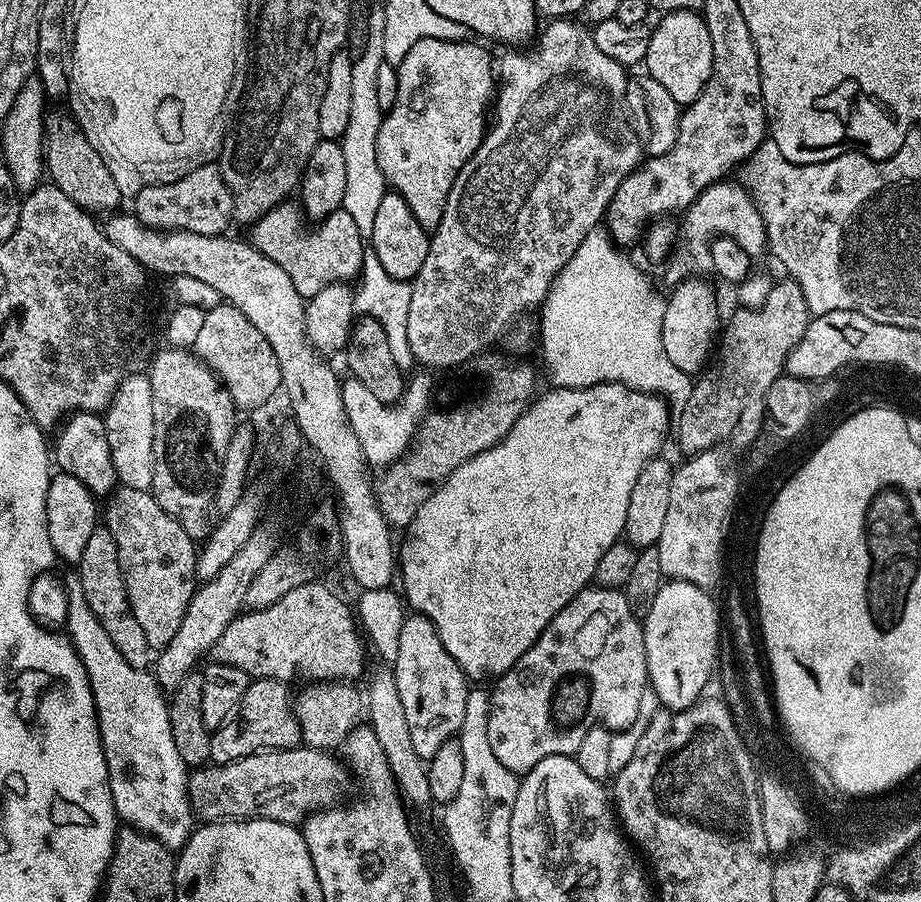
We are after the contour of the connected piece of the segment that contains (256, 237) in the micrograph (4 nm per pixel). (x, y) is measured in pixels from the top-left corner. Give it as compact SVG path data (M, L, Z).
M285 202L274 206L274 210L251 225L250 243L259 252L266 254L266 258L278 262L278 266L282 266L286 274L290 274L294 290L298 290L302 297L316 296L320 290L331 284L355 281L361 275L366 240L361 236L358 226L354 226L354 218L341 210L331 212L326 219L319 221L317 228L320 229L313 236L308 236L308 227L310 224L301 205Z

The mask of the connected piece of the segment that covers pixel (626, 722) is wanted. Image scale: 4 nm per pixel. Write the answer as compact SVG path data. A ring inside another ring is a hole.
M589 586L585 588L583 592L579 592L578 595L548 623L546 630L542 630L542 634L534 642L534 646L530 646L530 650L526 650L526 654L522 654L522 658L518 658L518 662L506 675L499 677L499 679L495 681L494 687L496 687L496 689L491 689L491 700L489 702L490 747L494 752L495 758L497 758L498 762L500 762L506 770L515 774L527 774L534 765L538 762L542 762L542 758L550 758L551 756L572 756L578 750L578 746L582 746L582 738L586 738L586 734L591 728L597 726L609 730L628 728L639 718L640 703L643 702L644 692L646 696L646 689L649 687L646 650L644 649L644 629L641 621L630 610L623 591L614 588Z

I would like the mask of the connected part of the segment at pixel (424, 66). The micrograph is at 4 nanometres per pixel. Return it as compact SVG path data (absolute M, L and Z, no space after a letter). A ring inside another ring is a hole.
M430 37L418 41L396 68L396 101L378 130L376 149L384 183L404 199L425 230L434 230L442 222L452 184L459 179L461 169L467 167L469 160L476 155L488 128L486 110L491 109L498 86L496 68L487 50L470 41Z

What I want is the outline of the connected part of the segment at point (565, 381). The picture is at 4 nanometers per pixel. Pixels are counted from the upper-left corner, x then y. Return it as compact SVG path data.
M603 227L593 228L582 246L574 250L570 262L556 275L552 289L544 300L540 312L538 344L548 363L548 376L558 388L592 388L595 384L624 384L637 392L650 392L666 398L673 409L681 410L692 393L693 381L684 372L677 372L666 356L662 344L662 324L665 299L648 281L648 276L628 256L623 256L611 236Z

